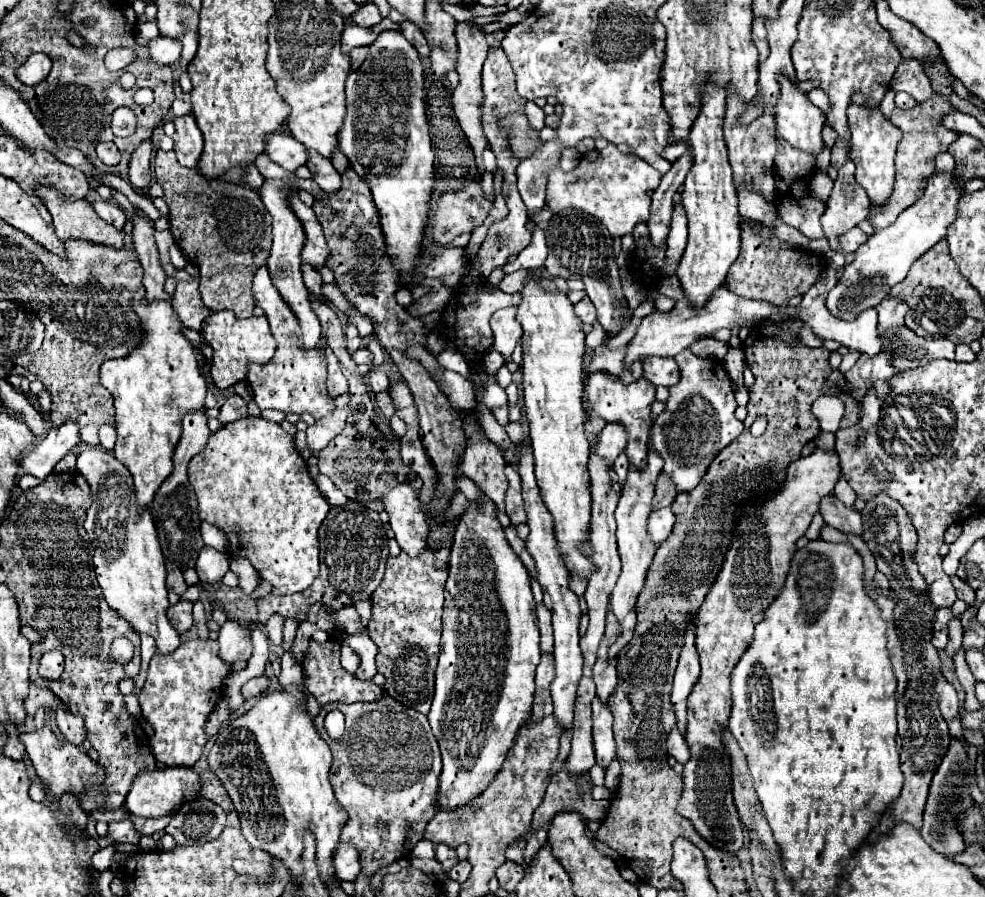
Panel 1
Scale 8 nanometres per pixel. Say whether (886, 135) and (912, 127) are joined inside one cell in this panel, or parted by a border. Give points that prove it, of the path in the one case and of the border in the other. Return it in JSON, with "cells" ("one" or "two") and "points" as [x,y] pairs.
{"cells":"two","points":[[870,205],[884,206],[889,201],[894,190],[896,180],[894,159],[896,158],[897,146],[902,138],[902,130],[899,130],[889,119]]}

